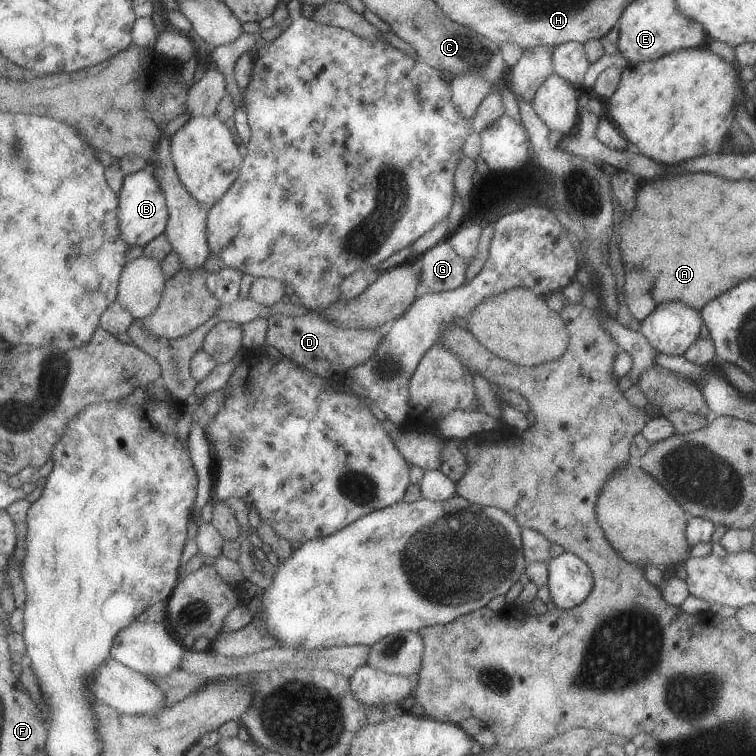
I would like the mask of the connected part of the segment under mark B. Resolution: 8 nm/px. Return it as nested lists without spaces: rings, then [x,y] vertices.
[[[150,167],[127,176],[123,191],[119,196],[119,226],[121,226],[123,240],[130,247],[143,246],[145,248],[147,244],[155,241],[155,238],[166,233],[170,222],[166,191],[163,190],[162,184],[159,183]]]

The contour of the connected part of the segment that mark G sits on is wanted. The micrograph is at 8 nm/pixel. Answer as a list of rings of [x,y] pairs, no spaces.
[[[448,240],[442,241],[416,262],[422,271],[420,282],[427,285],[430,293],[461,288],[470,264],[459,256]]]

